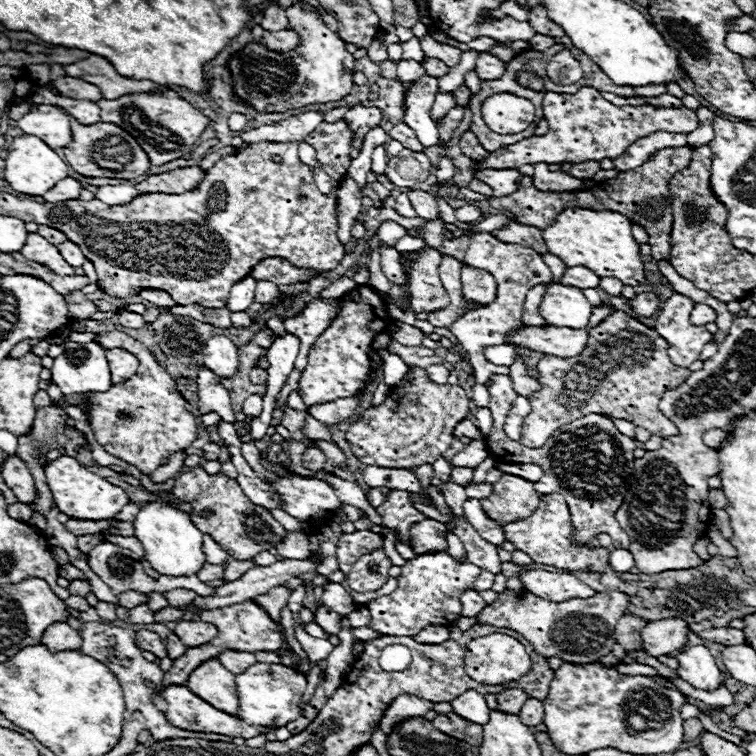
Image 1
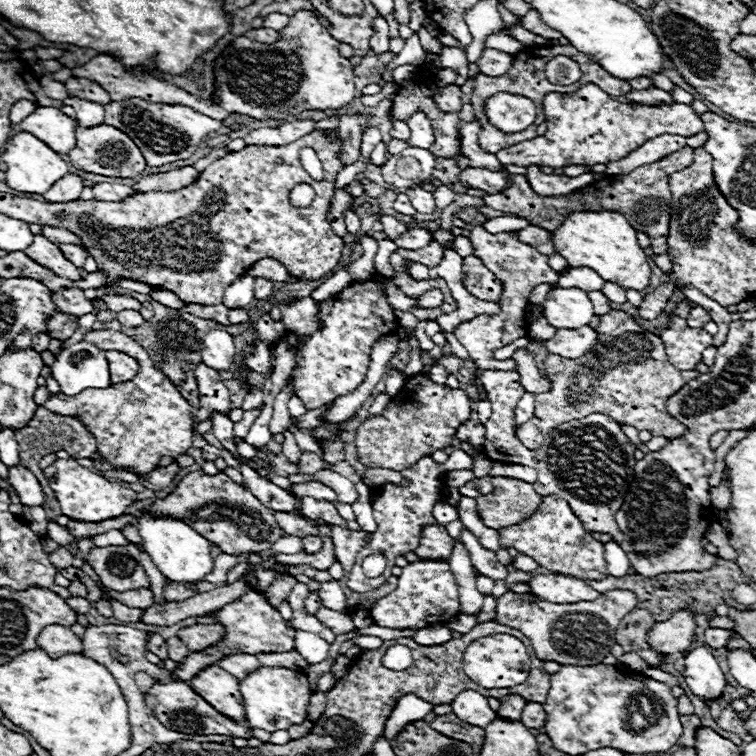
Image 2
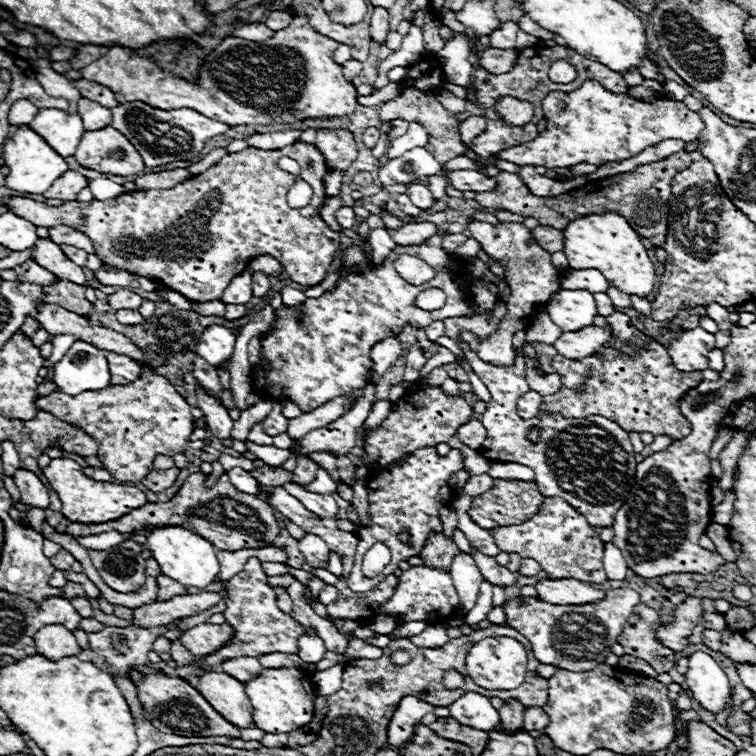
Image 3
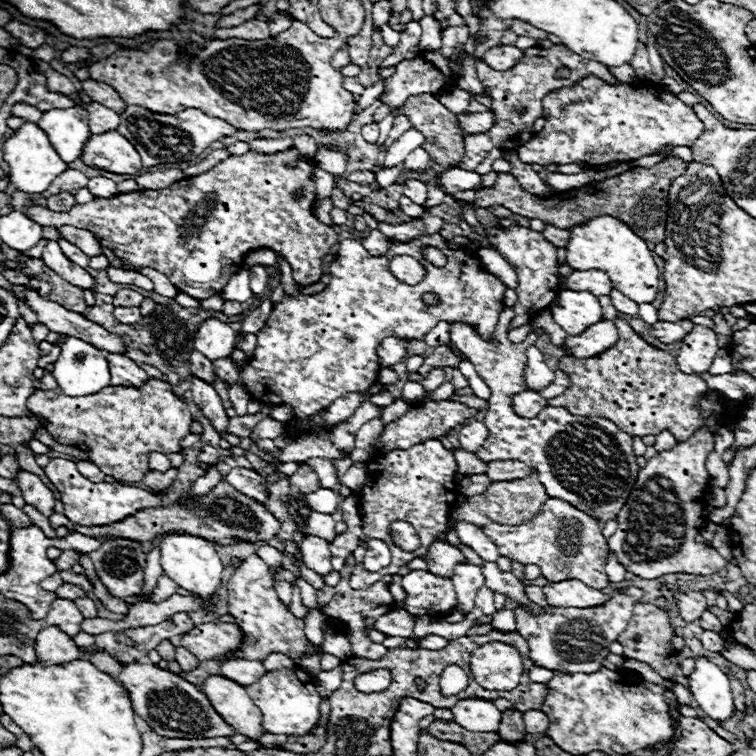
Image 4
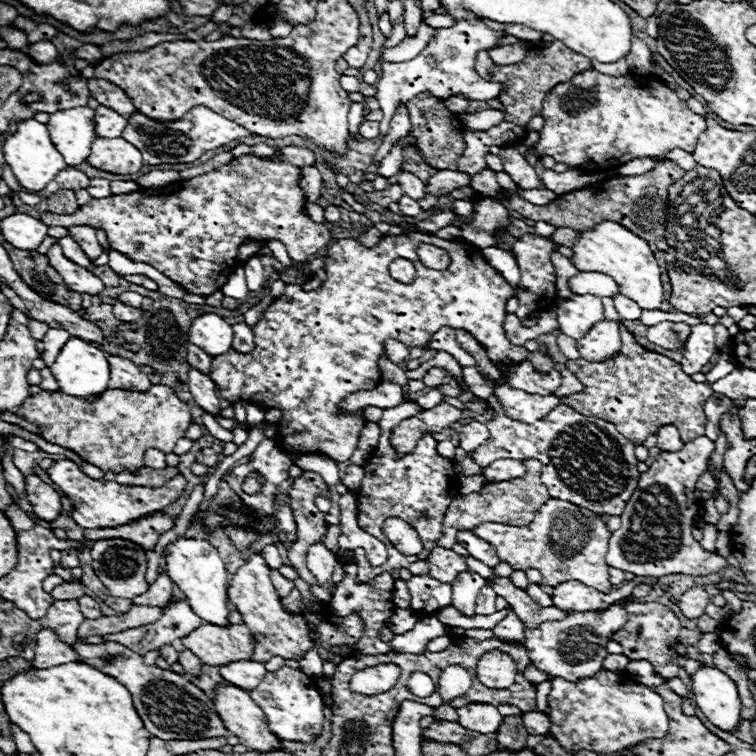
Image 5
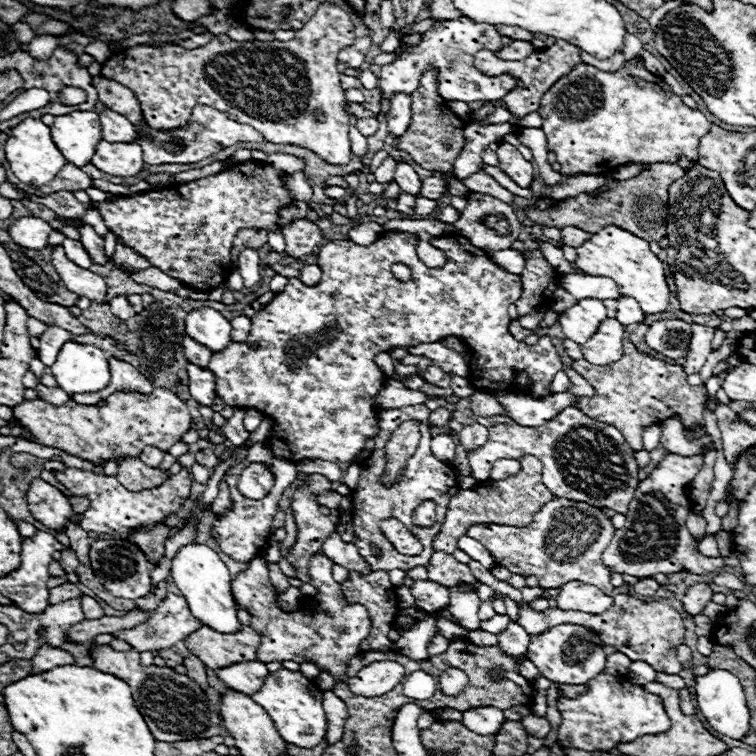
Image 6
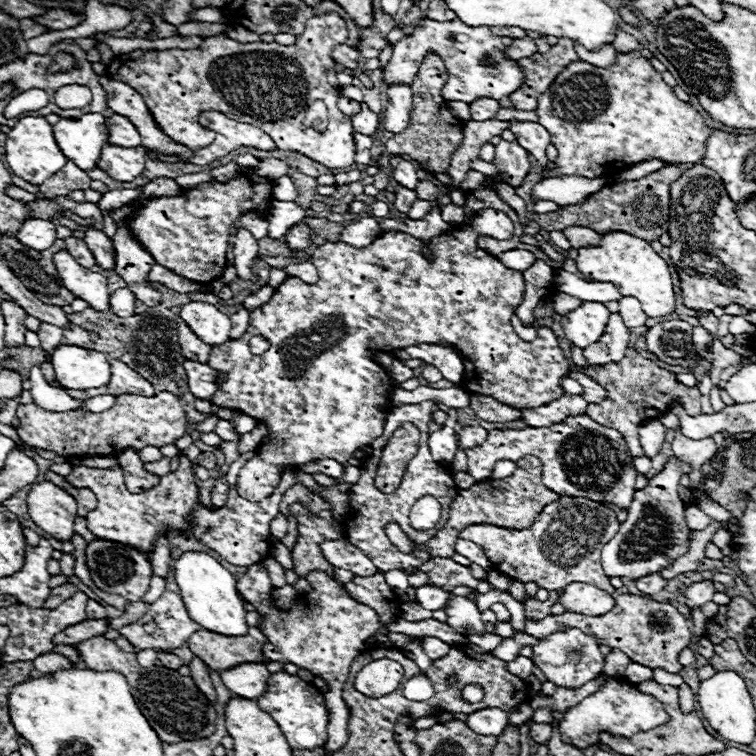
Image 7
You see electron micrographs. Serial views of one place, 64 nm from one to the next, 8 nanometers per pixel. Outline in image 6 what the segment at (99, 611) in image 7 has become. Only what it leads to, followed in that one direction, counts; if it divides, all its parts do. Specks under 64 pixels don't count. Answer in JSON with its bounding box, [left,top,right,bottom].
[80,596,104,618]

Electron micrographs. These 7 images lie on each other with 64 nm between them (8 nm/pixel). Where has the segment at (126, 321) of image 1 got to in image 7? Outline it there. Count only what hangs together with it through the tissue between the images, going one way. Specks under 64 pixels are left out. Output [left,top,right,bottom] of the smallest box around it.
[110,288,134,318]

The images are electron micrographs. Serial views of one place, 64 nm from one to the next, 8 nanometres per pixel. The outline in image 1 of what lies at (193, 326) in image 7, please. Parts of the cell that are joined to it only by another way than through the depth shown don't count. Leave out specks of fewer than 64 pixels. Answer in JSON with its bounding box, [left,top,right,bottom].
[204,336,238,378]

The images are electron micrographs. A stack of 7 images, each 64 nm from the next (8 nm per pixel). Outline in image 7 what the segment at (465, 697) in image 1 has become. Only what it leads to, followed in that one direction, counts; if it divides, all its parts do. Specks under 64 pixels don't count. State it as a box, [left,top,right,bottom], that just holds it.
[466,708,510,736]

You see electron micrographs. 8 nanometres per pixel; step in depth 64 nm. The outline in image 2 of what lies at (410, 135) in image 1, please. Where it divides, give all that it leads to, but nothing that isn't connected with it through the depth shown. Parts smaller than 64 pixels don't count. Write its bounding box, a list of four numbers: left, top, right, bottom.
[390,120,410,140]

